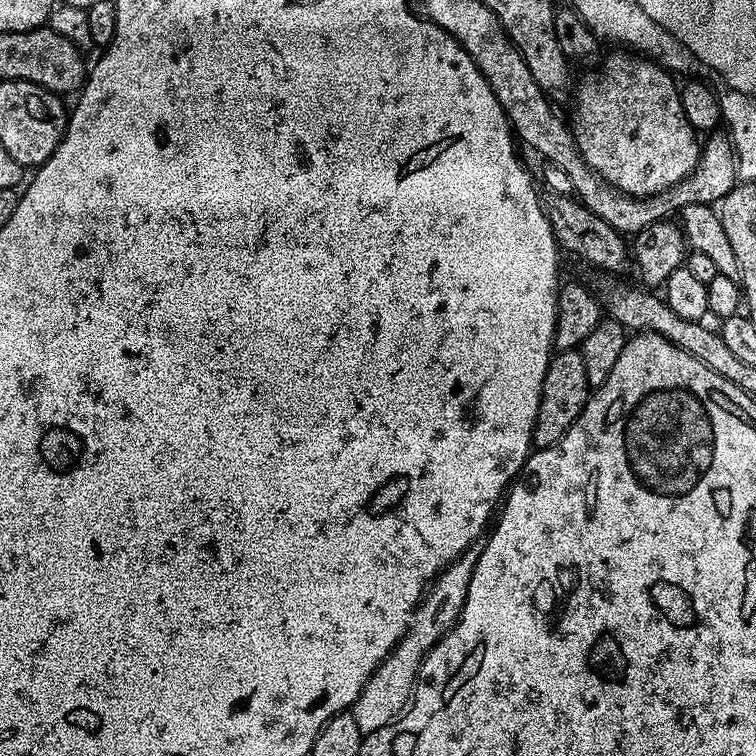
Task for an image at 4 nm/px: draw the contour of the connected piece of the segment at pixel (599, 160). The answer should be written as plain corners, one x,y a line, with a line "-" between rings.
612,50
603,57
602,67
588,76
576,92
576,105
570,115
570,127
584,161
606,182
631,196
649,196
665,192
696,169
701,141
682,110
680,88
672,81
673,73
657,61
628,50

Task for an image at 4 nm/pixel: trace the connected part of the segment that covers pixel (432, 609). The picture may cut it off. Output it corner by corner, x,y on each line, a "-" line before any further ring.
479,547
468,548
428,585
406,634
396,643
395,650
374,670
362,694
358,694
351,706
350,711
354,722
358,722
358,730
365,734
382,730
387,724
396,723
407,709
414,695
416,675
426,654
460,619
460,611
466,602
466,590
470,590
470,578
479,557

